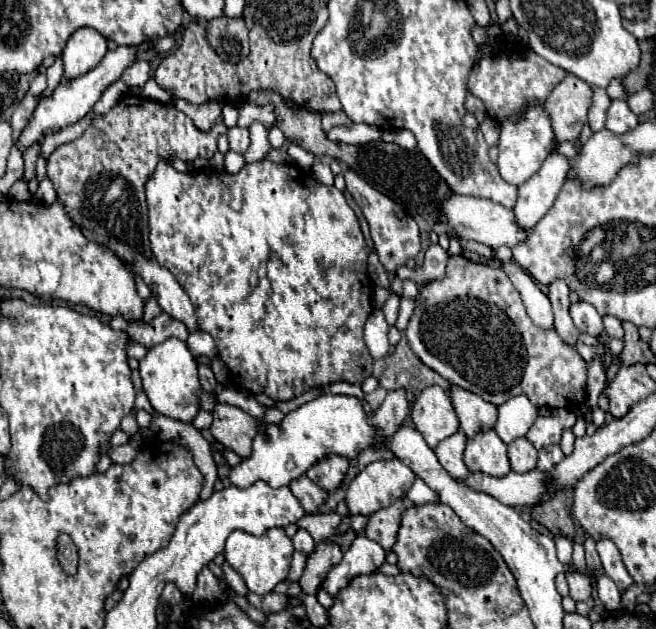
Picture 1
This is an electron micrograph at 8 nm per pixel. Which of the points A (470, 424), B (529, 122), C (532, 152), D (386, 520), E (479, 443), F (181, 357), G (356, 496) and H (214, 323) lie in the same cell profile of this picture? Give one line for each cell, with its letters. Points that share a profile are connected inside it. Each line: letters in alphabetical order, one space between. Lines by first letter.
A
B C
D
E
F
G
H

